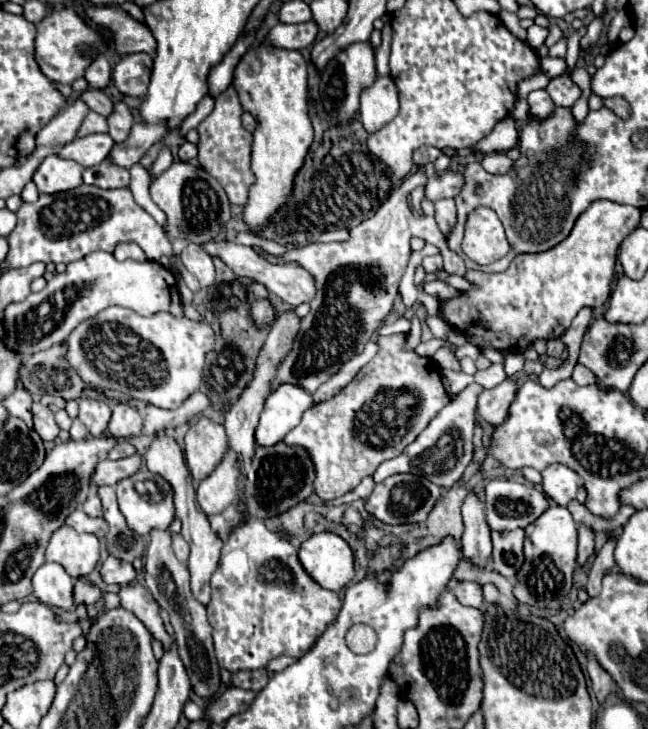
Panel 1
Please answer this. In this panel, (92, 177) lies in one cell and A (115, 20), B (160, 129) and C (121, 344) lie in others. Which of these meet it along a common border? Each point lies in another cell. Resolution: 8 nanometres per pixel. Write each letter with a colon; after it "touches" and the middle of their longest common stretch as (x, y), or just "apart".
A: apart
B: touches (117, 164)
C: apart

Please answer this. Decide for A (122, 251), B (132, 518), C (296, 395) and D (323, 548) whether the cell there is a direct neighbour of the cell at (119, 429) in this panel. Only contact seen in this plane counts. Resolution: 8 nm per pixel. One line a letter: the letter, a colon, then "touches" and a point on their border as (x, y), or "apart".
A: apart
B: apart
C: apart
D: apart

